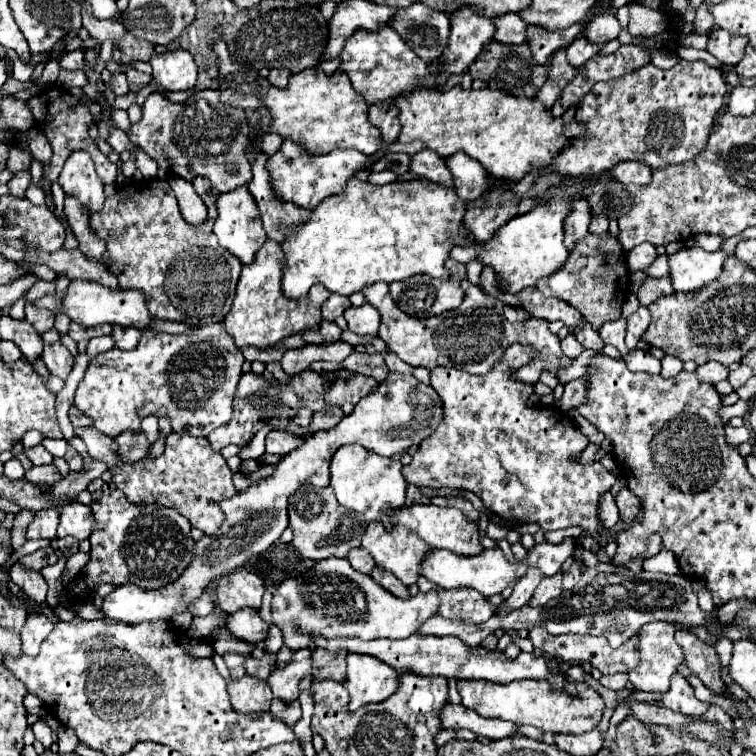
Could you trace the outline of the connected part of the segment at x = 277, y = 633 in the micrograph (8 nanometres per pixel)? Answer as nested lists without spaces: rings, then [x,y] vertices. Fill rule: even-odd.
[[[271,624],[268,638],[265,640],[266,644],[266,652],[271,654],[275,654],[280,650],[283,646],[283,636],[281,630],[275,625]]]

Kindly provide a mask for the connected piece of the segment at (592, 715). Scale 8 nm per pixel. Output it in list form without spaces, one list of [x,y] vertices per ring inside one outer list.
[[[459,679],[457,690],[461,704],[482,716],[496,716],[498,720],[512,720],[514,724],[530,724],[542,732],[584,734],[600,724],[604,712],[604,700],[592,688],[582,682],[574,682],[580,696],[568,696],[568,692],[552,692],[544,680],[520,680],[512,684],[489,684],[486,680]]]

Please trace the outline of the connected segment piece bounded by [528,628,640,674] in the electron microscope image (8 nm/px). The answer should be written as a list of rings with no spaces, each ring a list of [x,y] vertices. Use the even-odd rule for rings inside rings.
[[[532,628],[532,630],[530,630],[530,634],[528,634],[528,638],[532,640],[532,644],[534,644],[538,650],[544,650],[544,654],[548,654],[548,656],[558,656],[558,658],[562,658],[562,660],[576,660],[576,662],[586,660],[586,662],[590,662],[594,668],[598,668],[602,674],[630,672],[630,670],[632,670],[632,668],[636,668],[636,664],[640,662],[640,644],[638,644],[638,634],[624,642],[618,650],[612,650],[603,636],[571,633],[552,636],[552,634],[548,634],[544,628]]]

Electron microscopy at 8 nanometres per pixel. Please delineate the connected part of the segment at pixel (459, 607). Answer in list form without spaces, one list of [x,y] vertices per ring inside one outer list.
[[[456,588],[456,590],[438,590],[438,592],[440,592],[438,614],[442,618],[480,624],[494,614],[494,606],[476,590]]]

